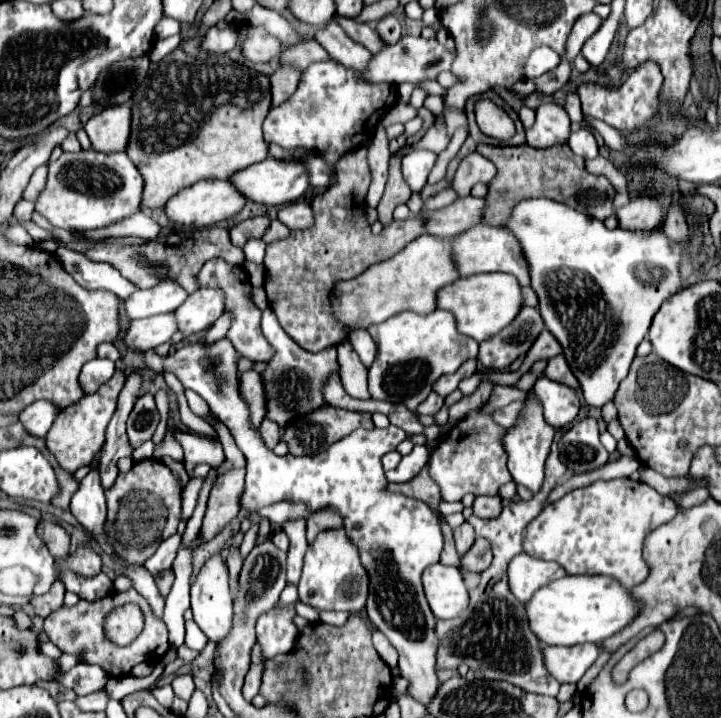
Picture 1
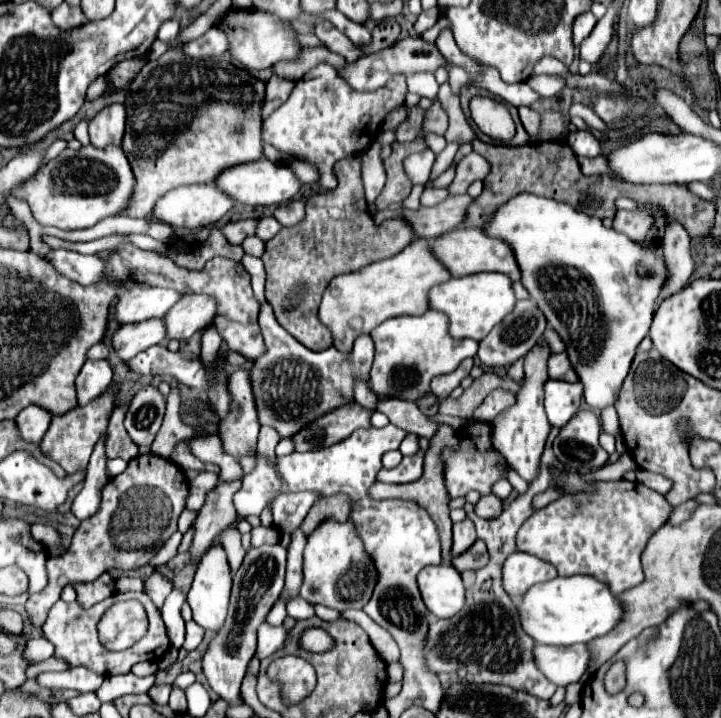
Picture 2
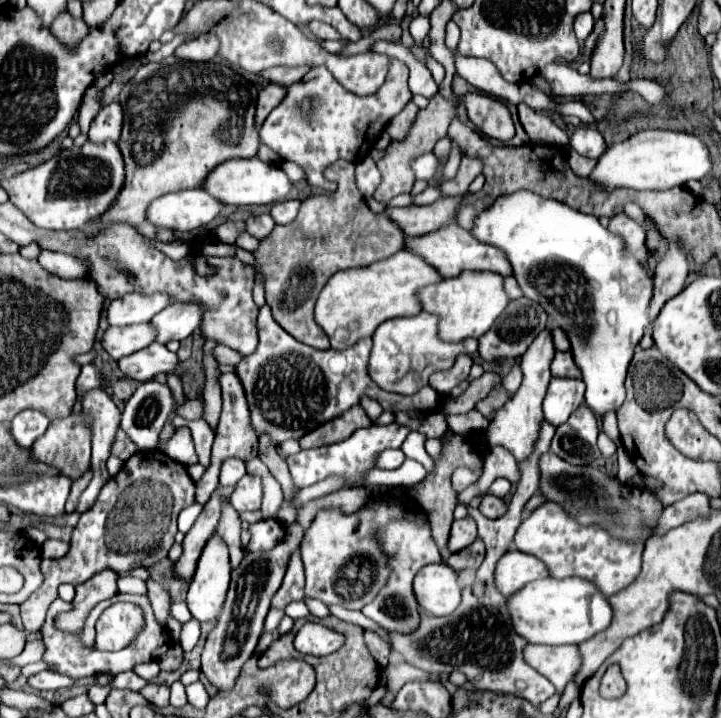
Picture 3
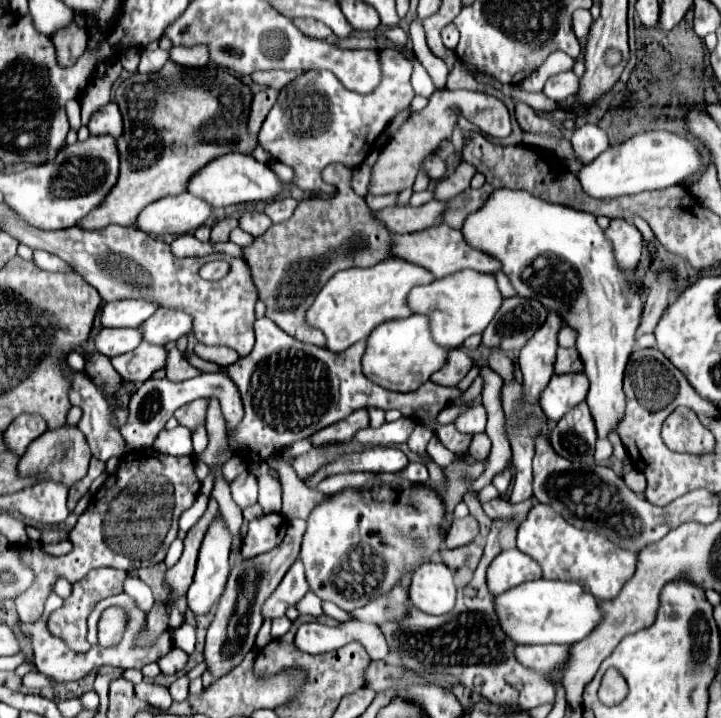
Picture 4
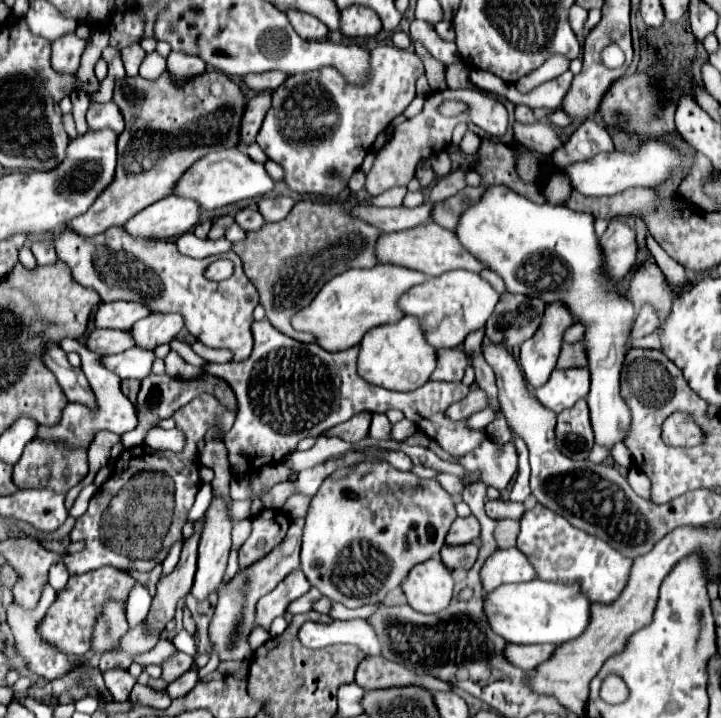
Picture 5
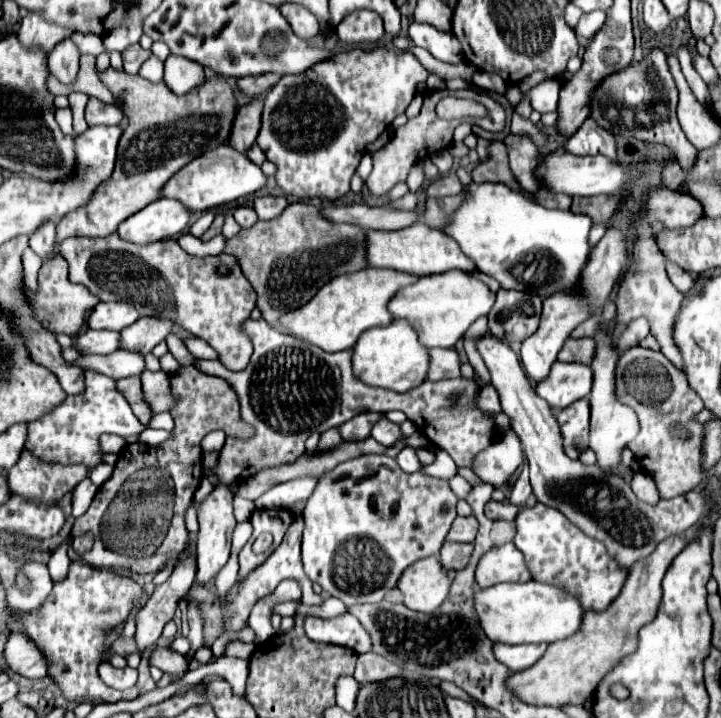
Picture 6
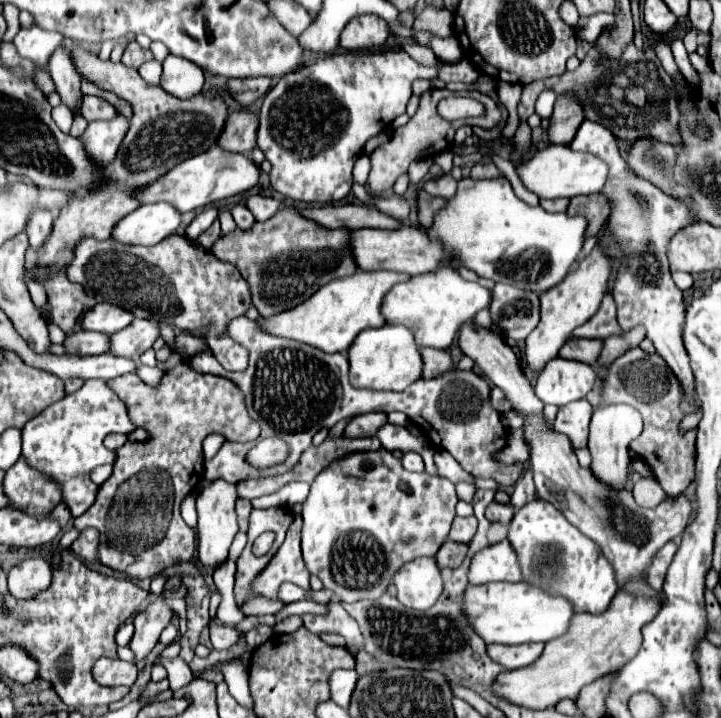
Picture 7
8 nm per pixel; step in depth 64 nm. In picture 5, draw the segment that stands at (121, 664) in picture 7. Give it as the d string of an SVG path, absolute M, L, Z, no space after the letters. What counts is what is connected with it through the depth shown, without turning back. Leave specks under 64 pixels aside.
M108 670L108 672L104 672L104 682L112 696L112 702L128 702L130 700L134 678L128 672Z

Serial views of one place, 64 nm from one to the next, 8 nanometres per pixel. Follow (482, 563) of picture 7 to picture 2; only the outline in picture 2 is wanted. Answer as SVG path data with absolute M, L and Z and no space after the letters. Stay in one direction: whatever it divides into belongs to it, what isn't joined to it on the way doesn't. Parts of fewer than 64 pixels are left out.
M514 552L504 562L504 590L512 598L522 598L534 584L552 580L556 576L558 570L552 564L526 552Z

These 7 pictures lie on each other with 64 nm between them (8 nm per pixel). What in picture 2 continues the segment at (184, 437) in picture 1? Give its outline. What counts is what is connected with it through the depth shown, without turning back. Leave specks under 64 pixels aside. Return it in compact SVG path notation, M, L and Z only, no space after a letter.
M206 434L206 436L194 436L188 439L190 452L198 460L218 460L220 454L220 438L216 434Z

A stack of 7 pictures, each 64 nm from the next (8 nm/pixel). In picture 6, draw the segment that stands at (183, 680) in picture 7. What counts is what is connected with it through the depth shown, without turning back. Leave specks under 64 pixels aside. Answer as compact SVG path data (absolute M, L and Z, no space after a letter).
M158 646L150 652L150 664L172 674L174 682L180 680L186 672L188 672L188 662L182 654L178 654L176 650L172 650L170 646Z

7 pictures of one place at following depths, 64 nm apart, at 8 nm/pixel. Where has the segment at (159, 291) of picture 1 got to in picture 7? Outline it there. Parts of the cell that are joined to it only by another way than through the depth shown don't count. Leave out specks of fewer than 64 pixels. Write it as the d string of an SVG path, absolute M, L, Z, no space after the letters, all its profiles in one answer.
M100 302L92 310L88 310L82 318L84 330L96 330L96 332L108 332L114 334L122 328L126 328L134 320L132 312L126 308L120 308L118 304L106 304Z

